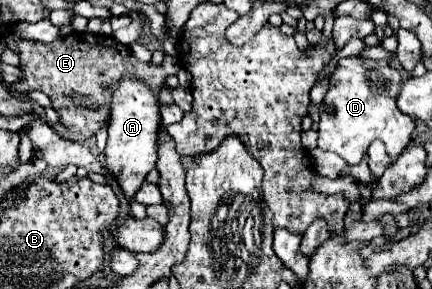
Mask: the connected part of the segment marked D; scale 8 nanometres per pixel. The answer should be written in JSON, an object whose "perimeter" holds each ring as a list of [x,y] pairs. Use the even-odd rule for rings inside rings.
{"perimeter":[[[363,57],[339,59],[337,69],[331,77],[331,87],[319,105],[319,141],[317,147],[323,151],[335,151],[349,165],[355,165],[367,153],[371,141],[381,139],[387,155],[393,161],[411,143],[415,123],[409,115],[403,115],[395,99],[401,89],[401,73],[391,69],[387,61],[371,61]]]}

